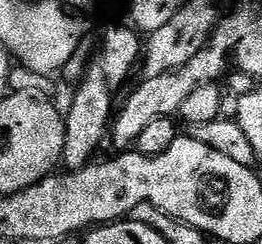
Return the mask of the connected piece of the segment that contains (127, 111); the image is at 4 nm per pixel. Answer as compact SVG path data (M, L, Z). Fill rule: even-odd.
M203 48L187 64L183 64L177 70L167 71L163 75L142 77L142 82L129 94L125 103L120 103L115 117L111 122L111 134L113 132L114 151L125 152L136 143L137 138L143 133L143 128L160 118L173 118L180 111L183 100L208 82L217 82L225 74L225 58L217 50Z

